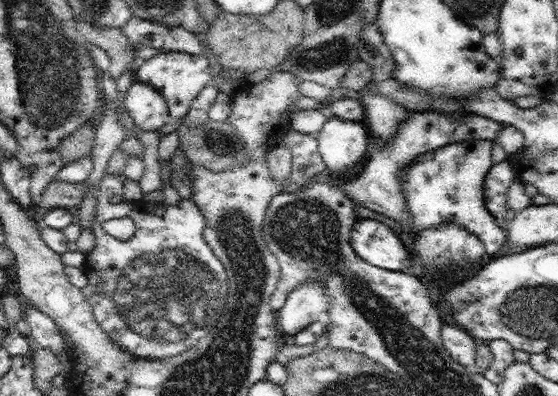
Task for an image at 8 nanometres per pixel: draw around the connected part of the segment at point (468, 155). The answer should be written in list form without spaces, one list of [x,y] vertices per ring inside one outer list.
[[[469,139],[459,143],[441,146],[435,151],[427,152],[421,157],[413,159],[413,165],[409,165],[401,175],[403,191],[406,197],[406,210],[412,221],[412,230],[415,234],[429,228],[437,228],[444,223],[456,223],[461,228],[473,233],[473,236],[483,243],[486,253],[493,255],[503,245],[508,243],[506,230],[501,229],[495,221],[495,216],[487,209],[484,183],[485,177],[492,167],[492,149],[495,145],[491,139]]]

